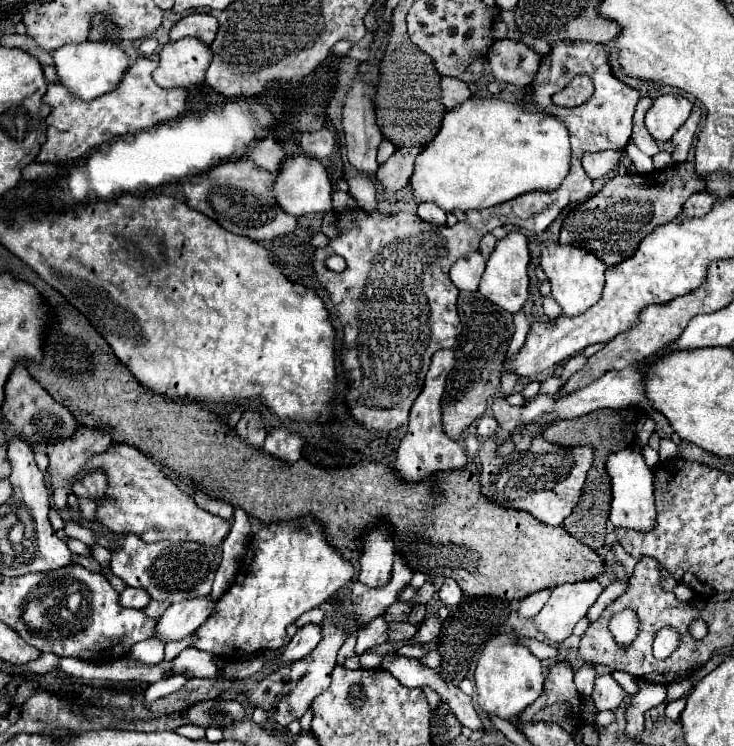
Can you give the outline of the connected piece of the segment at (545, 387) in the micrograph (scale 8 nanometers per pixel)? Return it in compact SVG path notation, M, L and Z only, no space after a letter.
M552 376L541 383L540 394L556 394L561 389L559 377Z

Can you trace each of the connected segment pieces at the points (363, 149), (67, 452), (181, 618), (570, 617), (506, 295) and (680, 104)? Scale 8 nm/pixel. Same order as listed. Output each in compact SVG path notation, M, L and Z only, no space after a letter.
M355 78L353 88L347 96L347 104L343 110L343 128L345 128L345 142L347 142L347 156L349 162L363 174L375 174L379 164L377 164L377 146L381 144L383 136L375 124L375 110L373 110L373 96L375 88L365 84L363 80Z
M79 426L73 436L47 446L49 456L49 482L53 486L53 504L63 510L71 492L71 482L87 462L87 456L105 452L109 448L111 434L101 428Z
M211 594L173 604L159 618L155 636L169 642L169 640L181 640L193 634L211 614L215 614L215 604L217 600L213 600Z
M595 578L557 586L547 604L535 616L537 628L551 640L565 640L601 592L603 586Z
M509 232L505 240L497 244L493 254L487 260L487 268L483 272L479 292L497 304L499 308L507 312L517 312L523 308L527 300L527 288L529 288L529 276L527 276L527 264L529 264L529 250L527 250L527 238L521 232Z
M679 94L659 96L645 116L645 128L657 142L667 142L685 124L693 104Z

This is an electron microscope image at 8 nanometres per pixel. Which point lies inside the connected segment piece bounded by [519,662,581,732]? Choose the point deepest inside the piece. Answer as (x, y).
(559, 702)

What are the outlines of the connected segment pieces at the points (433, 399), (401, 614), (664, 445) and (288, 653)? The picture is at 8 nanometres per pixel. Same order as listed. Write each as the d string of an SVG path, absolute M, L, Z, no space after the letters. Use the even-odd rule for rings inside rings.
M439 350L431 358L431 366L425 374L425 384L417 400L413 402L413 408L409 412L409 424L407 432L401 438L399 450L397 450L397 460L395 460L395 470L401 474L403 480L407 482L421 482L429 478L431 474L439 470L449 470L449 468L463 468L467 464L467 454L463 444L453 442L445 436L441 428L441 396L445 392L445 376L453 368L453 352L451 350ZM465 456L465 460L463 460Z
M393 602L393 604L387 608L387 612L383 614L383 618L385 618L387 624L391 624L391 622L405 622L411 609L412 605L407 604L407 602Z
M668 438L660 439L660 448L658 453L660 462L665 463L677 457L678 455L677 446L673 443L671 439Z
M307 624L297 630L297 634L293 636L293 640L287 646L281 648L281 656L277 660L285 660L285 662L301 660L309 652L313 652L313 648L319 644L319 640L321 640L321 626Z

